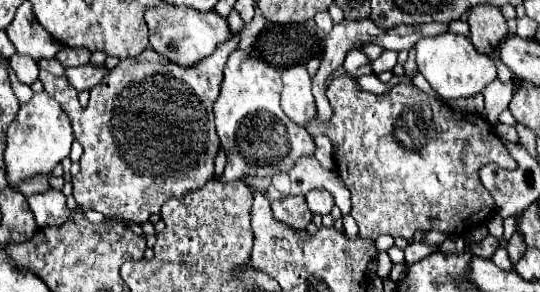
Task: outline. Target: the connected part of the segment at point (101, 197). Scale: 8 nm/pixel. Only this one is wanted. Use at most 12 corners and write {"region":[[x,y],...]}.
{"region":[[238,34],[146,48],[90,90],[40,72],[82,144],[82,210],[144,222],[204,188]]}

